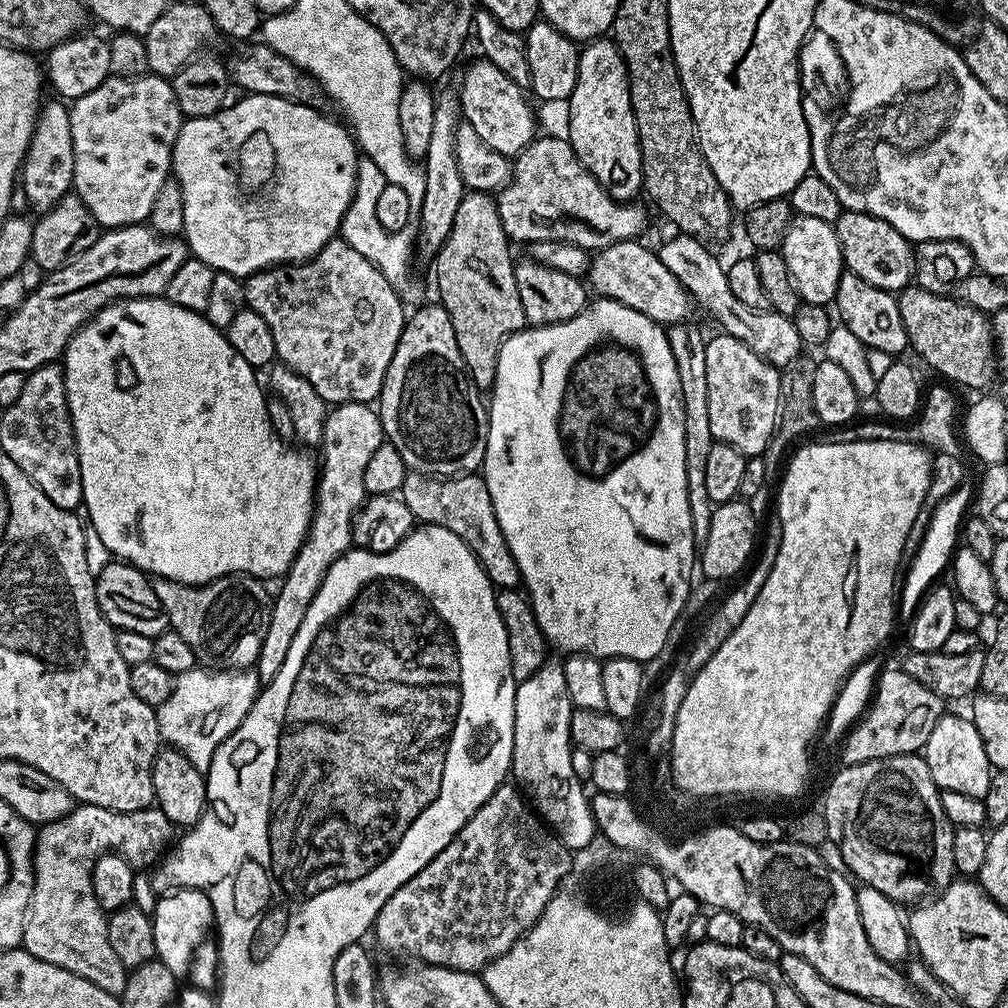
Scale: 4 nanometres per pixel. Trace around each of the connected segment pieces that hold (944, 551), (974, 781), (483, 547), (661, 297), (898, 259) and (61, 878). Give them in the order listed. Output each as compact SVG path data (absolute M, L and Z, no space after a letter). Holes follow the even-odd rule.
M965 478L956 490L946 497L935 509L931 516L929 526L925 531L917 552L913 555L913 562L910 566L906 582L902 584L902 591L898 602L898 612L906 620L915 615L923 594L933 585L932 580L936 579L944 569L949 567L951 559L958 546L963 522L969 508L975 499L975 481ZM968 508L968 510L967 510Z
M946 714L934 726L930 738L924 743L922 755L926 766L930 766L930 774L937 788L949 792L958 790L958 794L984 797L986 786L990 786L993 768L986 758L986 750L982 746L982 738L978 738L978 730L971 719Z
M409 471L402 487L402 499L406 502L406 506L410 506L413 521L421 525L442 526L450 530L450 534L458 534L458 538L466 542L466 546L480 561L480 565L484 567L484 573L491 578L497 589L521 587L518 562L514 562L514 554L510 554L510 546L498 526L498 518L494 514L494 502L490 502L490 490L486 486L483 475L465 474L455 478L429 478L420 472Z
M639 239L623 240L614 246L606 246L595 253L586 277L591 291L605 300L617 300L630 310L646 314L655 324L667 326L682 324L689 319L694 301L683 286L662 266L659 255L652 252Z
M844 210L836 219L834 227L838 234L838 242L842 246L842 258L847 271L858 274L858 278L870 282L870 286L878 286L893 294L913 283L916 270L913 241L898 234L898 230L890 226L890 222L874 218L865 212Z
M77 803L65 816L43 825L36 833L36 881L33 883L32 900L28 903L28 913L22 917L24 951L42 962L50 962L62 970L70 970L74 975L94 982L94 986L118 998L128 981L129 969L118 962L118 954L114 954L114 949L110 947L108 917L98 906L98 898L94 898L92 868L96 865L97 858L109 852L126 857L133 866L155 865L165 855L172 832L174 825L155 806L143 808L141 812L115 812L102 806Z

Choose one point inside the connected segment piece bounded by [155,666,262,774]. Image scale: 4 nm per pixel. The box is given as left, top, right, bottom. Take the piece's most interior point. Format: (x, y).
(205, 706)

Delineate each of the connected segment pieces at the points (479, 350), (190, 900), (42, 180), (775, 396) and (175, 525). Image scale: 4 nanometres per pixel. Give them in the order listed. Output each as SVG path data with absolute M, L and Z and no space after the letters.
M465 191L462 202L458 206L458 214L454 214L454 226L450 226L450 234L446 238L446 242L434 257L434 263L436 263L436 288L440 291L440 296L438 296L439 303L444 305L446 314L450 314L450 322L454 326L454 338L458 338L458 350L462 350L462 362L466 362L466 370L470 374L470 378L476 383L477 388L481 390L491 389L498 374L498 354L502 350L502 346L507 342L508 337L512 333L520 331L526 324L524 315L522 314L522 301L518 298L518 282L516 281L514 255L512 256L512 252L508 247L510 247L510 241L506 230L502 226L502 218L498 214L498 206L495 199L487 192Z
M177 888L164 895L157 899L156 909L151 914L156 959L161 960L166 970L178 978L184 978L188 972L187 983L191 987L215 989L220 971L220 950L210 898L193 888Z
M63 99L41 103L34 134L21 164L20 186L26 193L29 209L36 214L49 212L73 189L74 148L70 129L70 108Z
M719 334L705 343L706 383L710 394L710 434L713 441L734 446L743 456L763 453L772 440L780 415L780 372L738 338Z
M140 296L136 300L117 300L115 304L107 304L101 312L96 313L91 320L88 320L76 333L70 338L62 357L62 367L64 370L64 385L66 386L66 398L68 399L68 409L72 415L72 425L76 435L76 449L80 455L80 469L82 470L82 494L84 495L84 504L89 510L90 525L98 532L98 537L102 538L102 543L106 550L111 553L117 561L127 562L139 568L145 574L151 574L153 577L161 576L167 580L177 580L179 584L208 584L211 580L216 580L219 576L230 576L233 574L243 574L246 576L255 576L257 578L269 578L268 576L283 577L284 573L294 562L294 558L300 552L304 544L304 537L308 534L308 527L312 525L312 513L314 511L314 501L316 499L316 482L318 479L318 464L315 459L312 460L304 452L295 452L291 443L285 442L277 434L274 426L270 426L268 417L268 402L266 392L260 389L260 384L256 381L258 376L257 369L252 368L230 346L227 335L221 329L215 328L210 321L201 313L191 312L182 306L174 306L166 298L157 298L154 296Z

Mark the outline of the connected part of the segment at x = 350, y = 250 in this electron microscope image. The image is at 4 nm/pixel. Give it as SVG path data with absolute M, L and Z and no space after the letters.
M337 238L331 240L326 246L322 246L320 253L312 257L311 260L305 260L299 264L273 266L265 268L262 272L255 272L244 280L244 293L246 294L247 307L258 313L266 321L266 326L270 326L270 334L274 334L276 360L294 371L295 374L306 378L306 381L314 386L328 406L338 404L371 405L373 402L379 401L380 391L386 378L386 370L390 366L390 358L394 358L394 350L398 350L398 338L402 338L406 311L404 312L404 304L400 301L401 293L392 287L392 284L386 280L375 265L358 254L353 246L348 245L341 238Z

